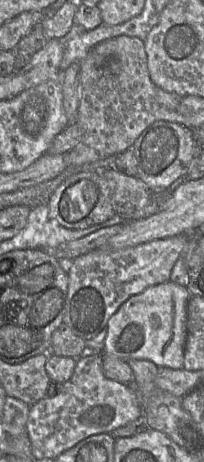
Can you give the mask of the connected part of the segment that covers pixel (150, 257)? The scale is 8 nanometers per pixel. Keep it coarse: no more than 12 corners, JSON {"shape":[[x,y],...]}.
{"shape":[[187,234],[77,256],[63,324],[92,339],[170,280]]}

